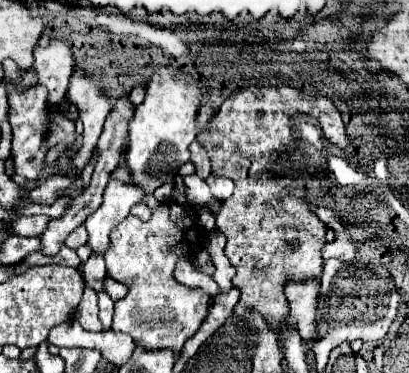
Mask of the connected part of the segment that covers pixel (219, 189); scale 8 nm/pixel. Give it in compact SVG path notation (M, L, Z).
M213 174L206 179L206 183L209 186L212 195L220 201L224 201L230 197L235 188L235 184L230 178L219 177Z

